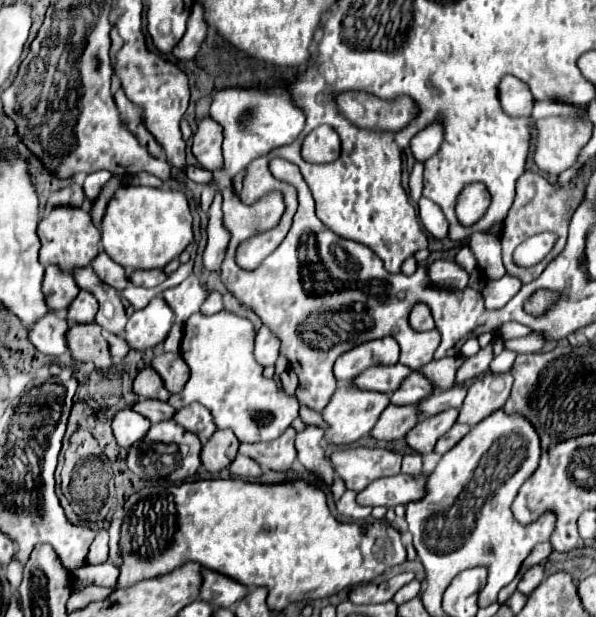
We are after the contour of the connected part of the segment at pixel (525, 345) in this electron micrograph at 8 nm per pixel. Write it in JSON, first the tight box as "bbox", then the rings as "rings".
{"bbox":[504,332,546,354],"rings":[[[532,332],[532,334],[526,336],[526,338],[504,340],[504,348],[506,348],[506,350],[512,350],[512,352],[516,352],[516,354],[520,354],[520,352],[536,352],[538,346],[544,346],[544,342],[546,342],[546,340],[542,338],[542,334]]]}

